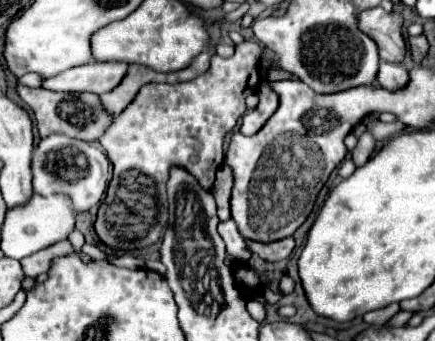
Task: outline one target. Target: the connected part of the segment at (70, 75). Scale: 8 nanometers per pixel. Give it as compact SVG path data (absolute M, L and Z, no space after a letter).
M93 61L93 63L81 65L75 69L67 69L55 77L45 79L43 87L51 89L51 91L65 91L65 93L91 91L91 93L103 95L121 83L127 69L129 69L129 63Z

